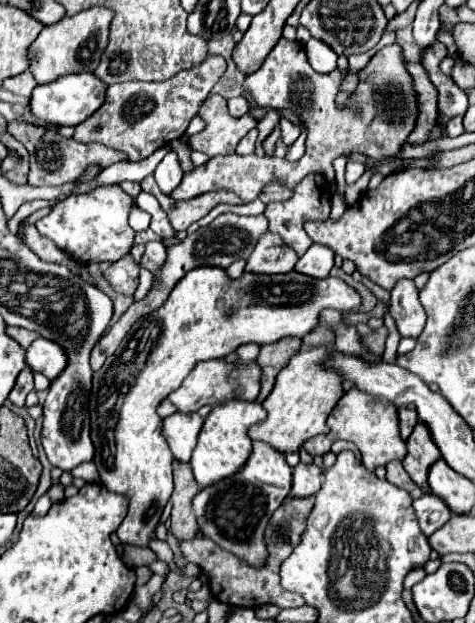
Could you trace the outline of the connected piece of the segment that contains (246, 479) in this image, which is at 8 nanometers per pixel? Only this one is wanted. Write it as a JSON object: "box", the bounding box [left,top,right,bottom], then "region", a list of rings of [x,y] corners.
{"box":[192,442,292,566],"region":[[[254,442],[254,450],[240,472],[220,480],[198,492],[192,506],[198,518],[198,526],[204,536],[210,536],[218,546],[238,554],[252,566],[262,566],[266,560],[264,530],[274,510],[284,502],[292,488],[292,470],[282,452],[264,442]]]}

